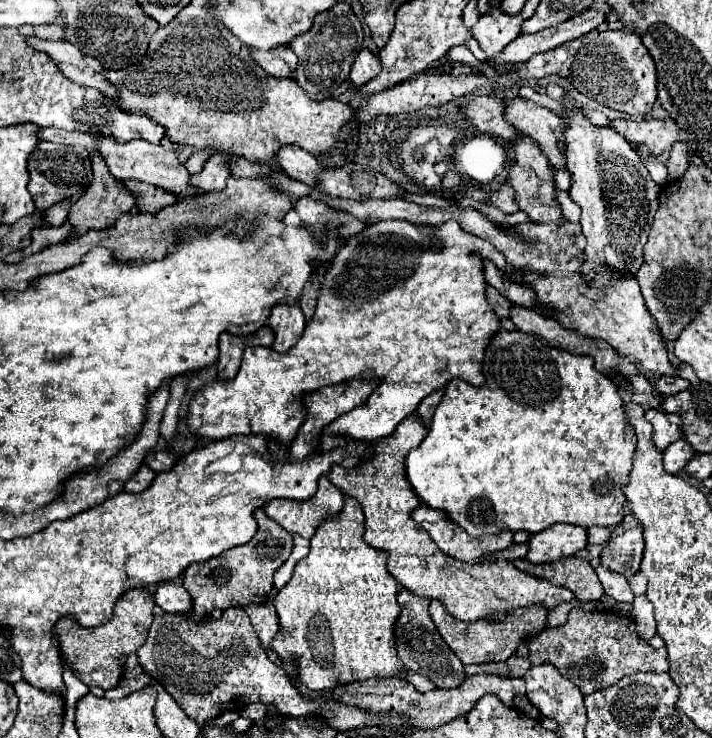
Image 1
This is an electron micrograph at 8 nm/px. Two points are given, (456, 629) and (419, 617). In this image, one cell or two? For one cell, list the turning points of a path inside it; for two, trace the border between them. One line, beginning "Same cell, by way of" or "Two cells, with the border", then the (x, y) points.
Two cells, with the border (431, 599), (429, 606), (431, 620), (435, 623), (443, 640), (455, 652), (457, 658), (461, 660), (464, 666)

